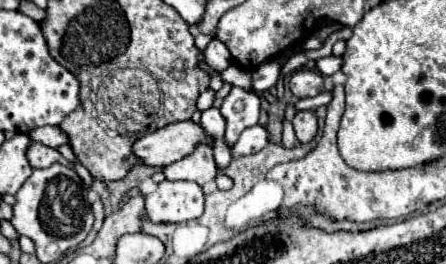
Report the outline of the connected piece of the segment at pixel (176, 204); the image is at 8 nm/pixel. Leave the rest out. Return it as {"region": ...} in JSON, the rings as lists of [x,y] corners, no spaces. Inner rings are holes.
{"region":[[[164,180],[146,196],[146,212],[152,222],[188,222],[204,212],[204,192],[192,182]]]}

